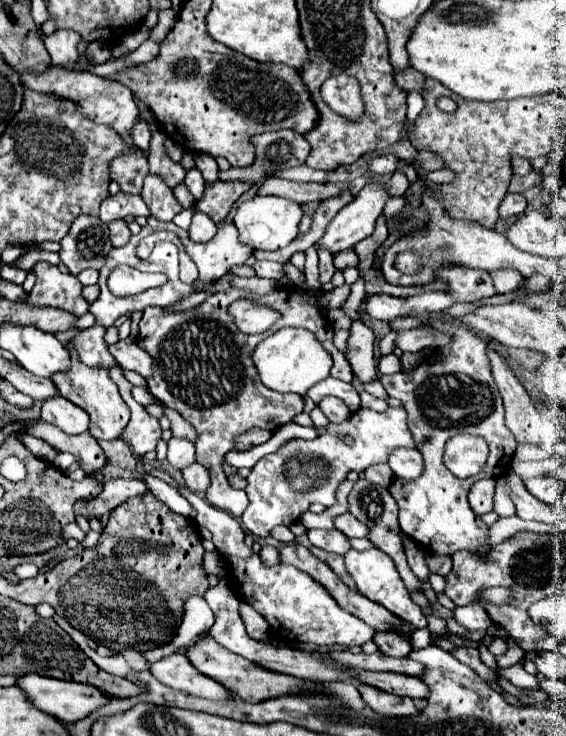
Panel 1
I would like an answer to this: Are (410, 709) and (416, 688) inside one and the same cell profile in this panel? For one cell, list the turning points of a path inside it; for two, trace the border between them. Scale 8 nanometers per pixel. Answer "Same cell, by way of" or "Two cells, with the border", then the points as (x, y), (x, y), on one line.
Two cells, with the border (357, 685), (371, 685), (376, 689), (380, 689), (380, 691), (392, 693), (392, 695), (400, 697), (411, 697), (413, 700)

